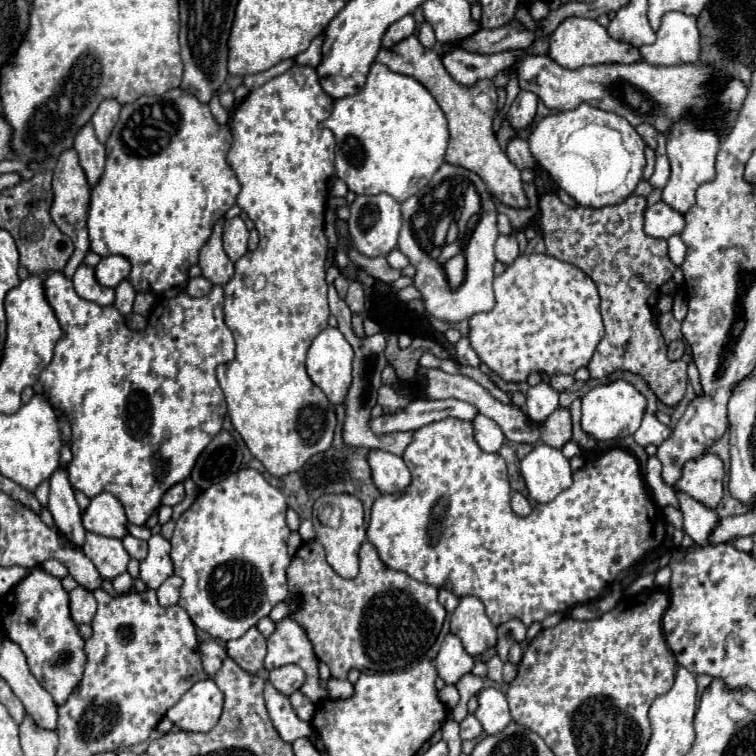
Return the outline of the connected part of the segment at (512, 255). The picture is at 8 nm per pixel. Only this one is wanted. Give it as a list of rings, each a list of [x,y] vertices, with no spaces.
[[[501,234],[497,238],[495,256],[503,264],[513,264],[515,262],[515,258],[519,256],[519,246],[517,246],[517,240],[515,240],[515,234],[507,234],[507,236]]]

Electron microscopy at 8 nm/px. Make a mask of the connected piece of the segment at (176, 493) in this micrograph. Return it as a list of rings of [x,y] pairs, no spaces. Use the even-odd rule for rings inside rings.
[[[175,484],[171,490],[167,490],[167,494],[163,496],[163,504],[165,506],[175,506],[175,504],[179,504],[181,500],[185,498],[185,490],[183,490],[183,484]]]

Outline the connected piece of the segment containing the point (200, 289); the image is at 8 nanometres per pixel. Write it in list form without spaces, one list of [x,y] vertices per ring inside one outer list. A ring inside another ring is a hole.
[[[199,276],[199,278],[191,278],[185,290],[187,290],[189,296],[205,296],[205,294],[209,294],[211,286],[213,286],[213,284],[211,284],[207,278]]]

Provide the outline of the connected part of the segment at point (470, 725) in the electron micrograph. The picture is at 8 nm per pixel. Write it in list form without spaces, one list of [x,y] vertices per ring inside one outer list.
[[[469,714],[463,722],[461,722],[461,740],[473,740],[473,738],[479,738],[483,734],[483,728],[479,724],[479,720]]]

